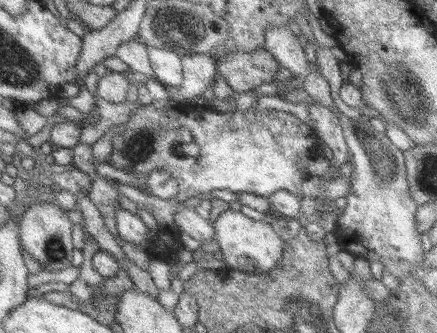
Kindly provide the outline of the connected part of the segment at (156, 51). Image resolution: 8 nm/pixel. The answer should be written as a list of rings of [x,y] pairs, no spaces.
[[[147,46],[147,53],[155,78],[169,88],[177,89],[183,81],[181,56],[171,50]]]

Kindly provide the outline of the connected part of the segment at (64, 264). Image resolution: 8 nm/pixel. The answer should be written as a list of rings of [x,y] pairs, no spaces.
[[[40,203],[28,207],[19,220],[19,242],[30,257],[34,258],[40,267],[48,266],[48,272],[60,273],[72,267],[74,246],[72,243],[73,225],[59,204]]]

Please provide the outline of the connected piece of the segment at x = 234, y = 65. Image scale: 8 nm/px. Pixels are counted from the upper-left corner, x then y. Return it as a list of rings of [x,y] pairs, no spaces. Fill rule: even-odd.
[[[258,48],[254,52],[225,52],[214,60],[217,64],[218,76],[224,76],[230,88],[238,92],[237,94],[254,90],[264,82],[274,82],[274,75],[280,68],[280,63],[264,48]]]

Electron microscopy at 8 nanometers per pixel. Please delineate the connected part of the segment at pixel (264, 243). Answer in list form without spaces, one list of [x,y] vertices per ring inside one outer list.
[[[230,208],[218,217],[213,228],[214,238],[224,256],[224,260],[220,264],[223,267],[250,275],[260,275],[262,273],[268,274],[282,261],[285,241],[276,234],[271,224],[251,220],[241,211]]]

